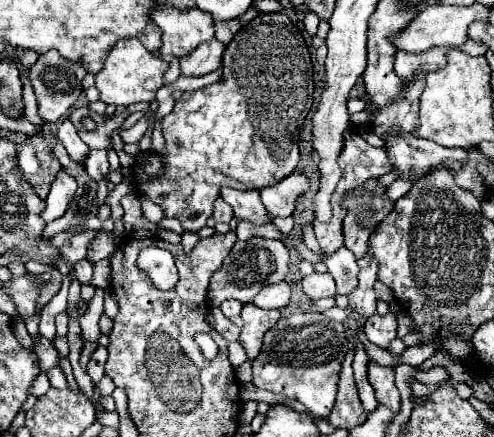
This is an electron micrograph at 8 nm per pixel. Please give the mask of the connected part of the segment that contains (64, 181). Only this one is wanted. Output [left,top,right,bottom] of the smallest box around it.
[41,170,77,222]

